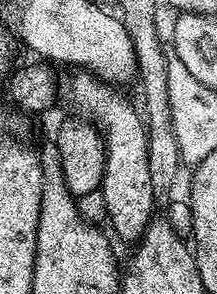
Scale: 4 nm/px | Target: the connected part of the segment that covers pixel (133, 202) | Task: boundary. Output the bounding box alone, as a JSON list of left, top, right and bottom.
[69,70,155,245]

